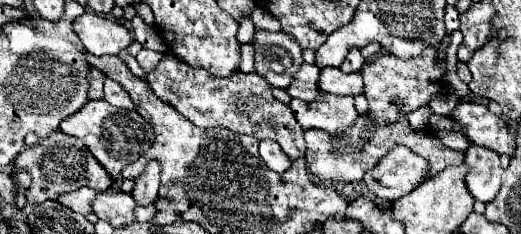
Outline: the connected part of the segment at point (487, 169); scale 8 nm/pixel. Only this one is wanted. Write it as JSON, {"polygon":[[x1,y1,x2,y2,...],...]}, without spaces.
{"polygon":[[472,144,464,156,464,162,470,166,466,174,466,186,470,194,480,202,490,202,496,198,502,176,500,156,488,148]]}

